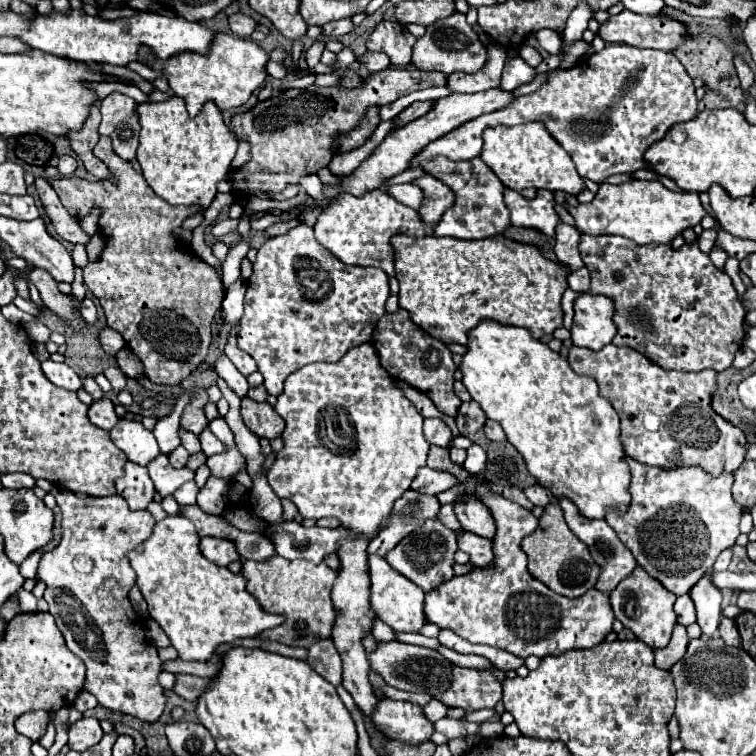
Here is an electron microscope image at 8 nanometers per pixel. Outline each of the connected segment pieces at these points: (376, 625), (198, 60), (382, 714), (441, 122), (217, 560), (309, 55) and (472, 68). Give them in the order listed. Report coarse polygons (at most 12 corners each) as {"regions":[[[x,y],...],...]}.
{"regions":[[[378,618],[372,635],[382,642],[395,640],[395,631]],[[234,34],[206,54],[138,60],[162,72],[194,116],[242,106],[266,80],[268,54]],[[384,698],[372,720],[388,738],[428,742],[434,722],[422,706]],[[500,86],[440,98],[426,116],[392,130],[342,188],[362,196],[404,172],[410,156],[458,124],[506,108]],[[204,536],[202,554],[218,566],[240,560],[228,538]],[[314,42],[304,50],[304,60],[310,68],[320,62],[324,42]],[[460,12],[426,26],[418,70],[472,74],[486,48]]]}

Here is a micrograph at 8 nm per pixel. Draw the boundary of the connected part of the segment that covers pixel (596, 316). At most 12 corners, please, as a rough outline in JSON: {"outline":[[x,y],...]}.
{"outline":[[600,294],[574,302],[572,342],[610,344],[614,302]]}

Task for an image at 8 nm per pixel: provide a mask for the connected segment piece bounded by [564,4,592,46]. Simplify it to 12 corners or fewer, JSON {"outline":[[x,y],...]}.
{"outline":[[580,4],[564,30],[564,44],[582,40],[590,8]]}

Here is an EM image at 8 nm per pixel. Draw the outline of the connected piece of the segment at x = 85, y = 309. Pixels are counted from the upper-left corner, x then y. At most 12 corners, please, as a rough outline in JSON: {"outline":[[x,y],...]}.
{"outline":[[90,298],[82,304],[88,324],[98,324],[98,308]]}

